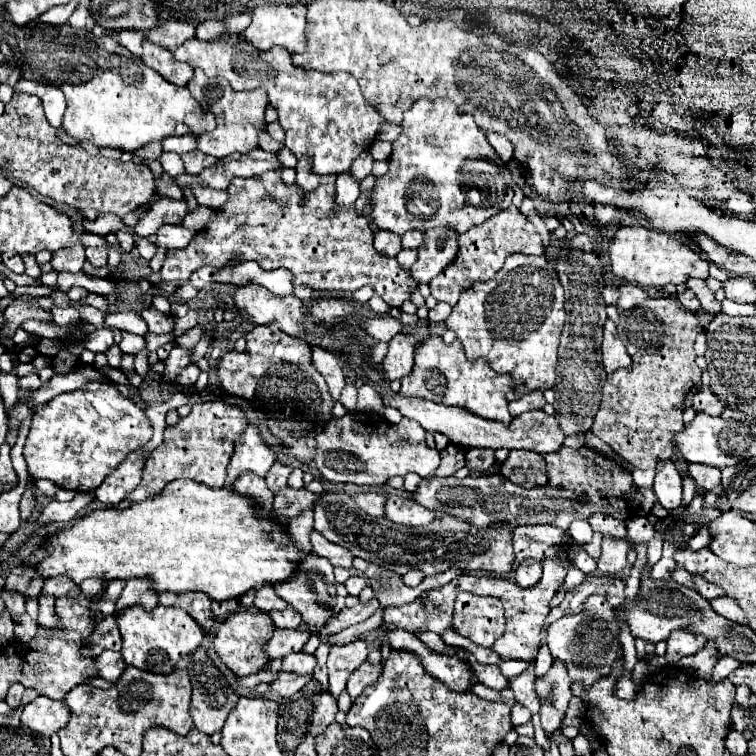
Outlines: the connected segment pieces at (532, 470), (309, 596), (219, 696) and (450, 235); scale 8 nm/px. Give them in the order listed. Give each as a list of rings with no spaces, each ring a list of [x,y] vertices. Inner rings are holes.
[[[511,450],[509,458],[501,464],[499,472],[503,478],[523,488],[535,488],[549,482],[545,458],[527,450]]]
[[[305,554],[301,560],[301,566],[303,568],[295,574],[293,582],[289,580],[289,582],[277,584],[273,588],[287,604],[291,604],[301,614],[301,618],[309,626],[309,630],[319,630],[327,624],[329,618],[333,618],[335,614],[339,614],[345,608],[345,586],[335,582],[333,566],[325,558]]]
[[[199,646],[193,654],[191,654],[191,664],[185,668],[189,670],[189,678],[193,678],[193,698],[191,698],[191,708],[189,714],[193,718],[193,724],[203,730],[205,734],[213,734],[217,730],[223,728],[225,718],[229,716],[229,712],[235,708],[239,696],[233,692],[233,688],[229,686],[229,682],[225,680],[225,676],[217,670],[217,666],[213,664],[213,660],[207,656],[207,650],[203,646]]]
[[[425,230],[425,240],[417,248],[417,262],[411,268],[411,274],[417,282],[429,282],[435,278],[453,258],[457,256],[457,234],[453,230]]]

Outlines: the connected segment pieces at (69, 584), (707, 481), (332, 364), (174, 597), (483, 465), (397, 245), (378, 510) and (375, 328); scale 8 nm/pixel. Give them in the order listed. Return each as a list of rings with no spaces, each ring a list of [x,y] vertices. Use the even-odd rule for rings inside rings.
[[[61,576],[61,578],[47,578],[45,586],[43,586],[43,592],[53,594],[55,598],[57,596],[79,596],[81,588],[71,578]]]
[[[689,464],[689,474],[693,476],[699,490],[709,492],[721,484],[721,470],[705,464]]]
[[[313,348],[313,358],[311,358],[315,370],[325,378],[327,382],[327,390],[331,394],[331,398],[337,402],[341,388],[345,386],[345,372],[339,364],[339,360],[335,358],[335,354],[323,350],[323,348]]]
[[[165,592],[165,594],[159,594],[159,604],[183,608],[203,628],[211,628],[215,622],[215,616],[211,612],[211,598],[207,594],[201,594],[201,592],[193,592],[193,594],[169,594],[169,592]]]
[[[469,448],[465,456],[467,456],[467,468],[473,474],[485,474],[495,464],[495,450]]]
[[[381,230],[375,234],[375,250],[393,258],[401,252],[401,238],[397,238],[397,234],[389,234]]]
[[[355,494],[353,500],[369,516],[375,516],[375,518],[385,516],[385,496],[383,494]]]
[[[383,314],[383,316],[375,316],[375,318],[367,318],[363,320],[363,330],[369,332],[375,340],[381,340],[381,342],[389,342],[393,336],[397,336],[397,332],[405,332],[403,330],[405,326],[391,318],[389,314]]]

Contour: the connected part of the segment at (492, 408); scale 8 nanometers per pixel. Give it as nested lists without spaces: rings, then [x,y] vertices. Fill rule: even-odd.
[[[429,334],[421,346],[417,346],[415,354],[415,366],[413,372],[405,378],[401,378],[401,394],[405,396],[423,396],[427,400],[445,404],[445,406],[459,406],[465,408],[481,418],[497,420],[503,424],[511,422],[511,414],[507,410],[507,398],[505,394],[511,388],[511,378],[509,376],[499,376],[489,370],[487,362],[481,360],[467,360],[465,350],[461,342],[445,344],[439,334]]]

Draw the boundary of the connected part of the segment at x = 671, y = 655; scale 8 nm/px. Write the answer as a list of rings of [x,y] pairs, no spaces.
[[[673,630],[673,634],[669,634],[669,638],[667,638],[665,658],[675,664],[683,656],[699,652],[705,644],[707,644],[705,638],[701,638],[699,634],[693,634],[693,630]]]

